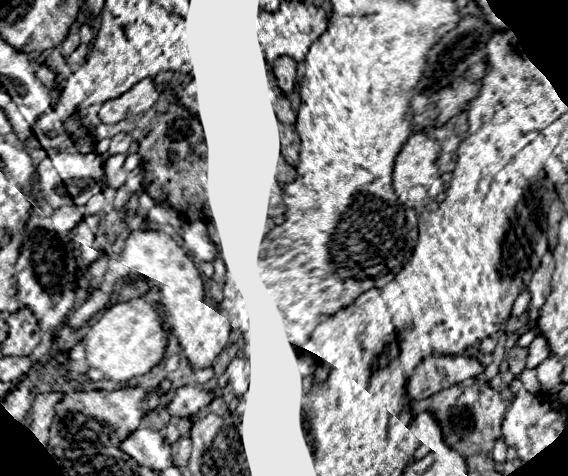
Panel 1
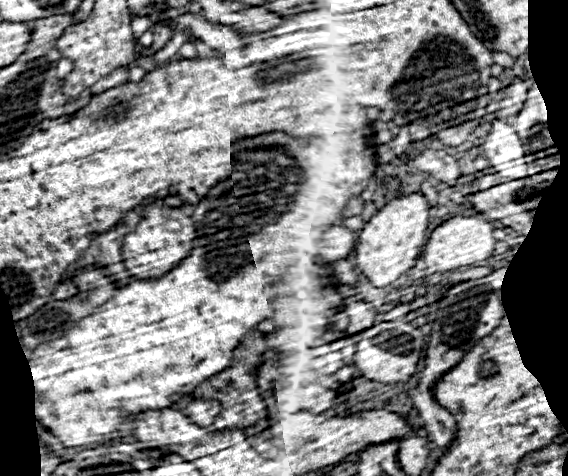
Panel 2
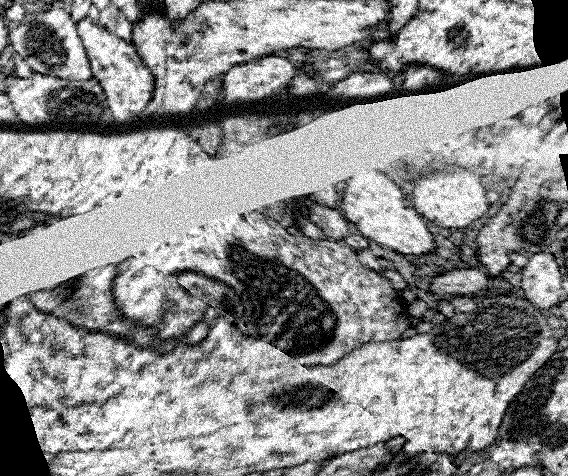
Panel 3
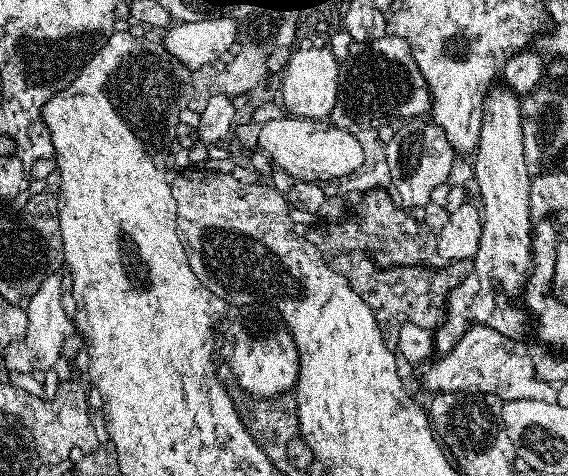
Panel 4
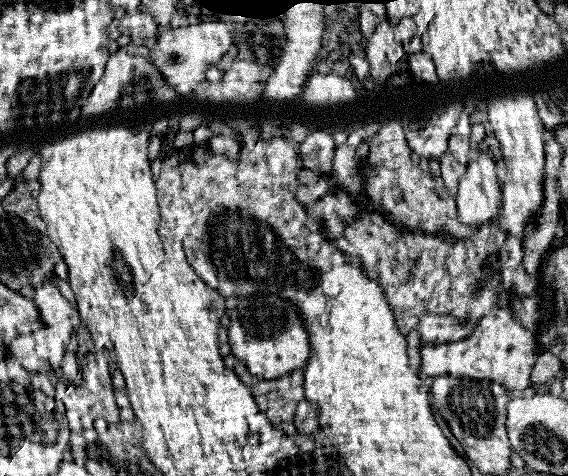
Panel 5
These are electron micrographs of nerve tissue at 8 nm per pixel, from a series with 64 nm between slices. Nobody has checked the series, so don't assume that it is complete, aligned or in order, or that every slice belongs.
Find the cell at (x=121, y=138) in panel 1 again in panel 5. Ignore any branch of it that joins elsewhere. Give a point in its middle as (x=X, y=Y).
(x=452, y=169)

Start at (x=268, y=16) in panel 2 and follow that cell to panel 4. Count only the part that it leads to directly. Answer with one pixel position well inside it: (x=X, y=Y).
(x=49, y=326)

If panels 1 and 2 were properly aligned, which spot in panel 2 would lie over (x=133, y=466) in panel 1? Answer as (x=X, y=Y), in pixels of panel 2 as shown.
(x=531, y=155)

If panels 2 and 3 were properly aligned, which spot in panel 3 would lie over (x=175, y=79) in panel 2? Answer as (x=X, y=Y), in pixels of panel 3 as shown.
(x=225, y=463)

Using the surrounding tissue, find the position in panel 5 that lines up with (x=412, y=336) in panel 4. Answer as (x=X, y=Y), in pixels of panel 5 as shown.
(x=427, y=318)

